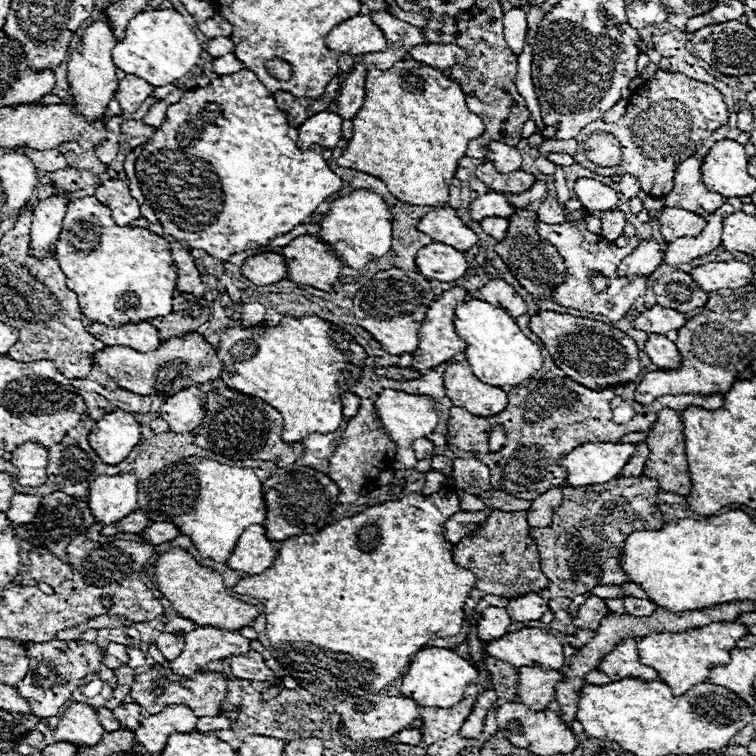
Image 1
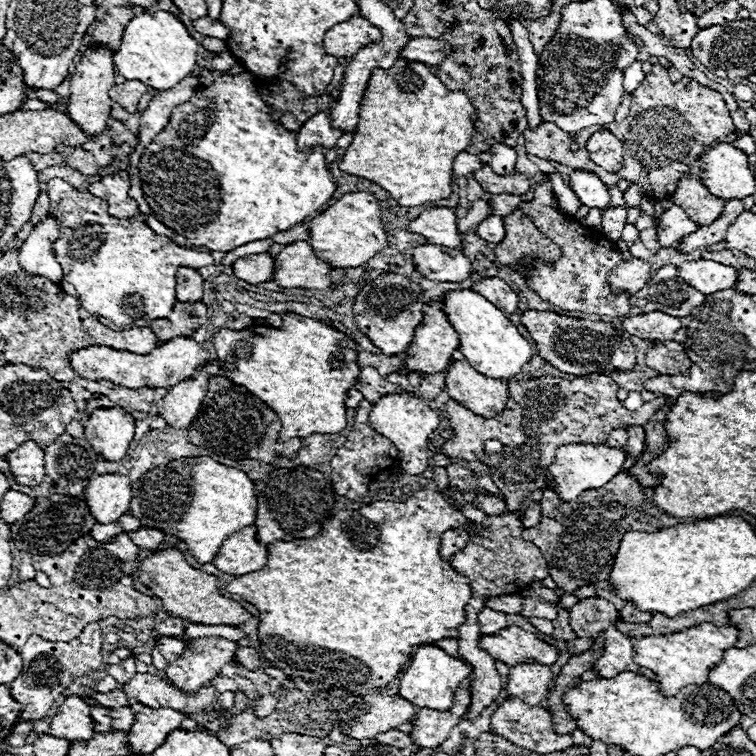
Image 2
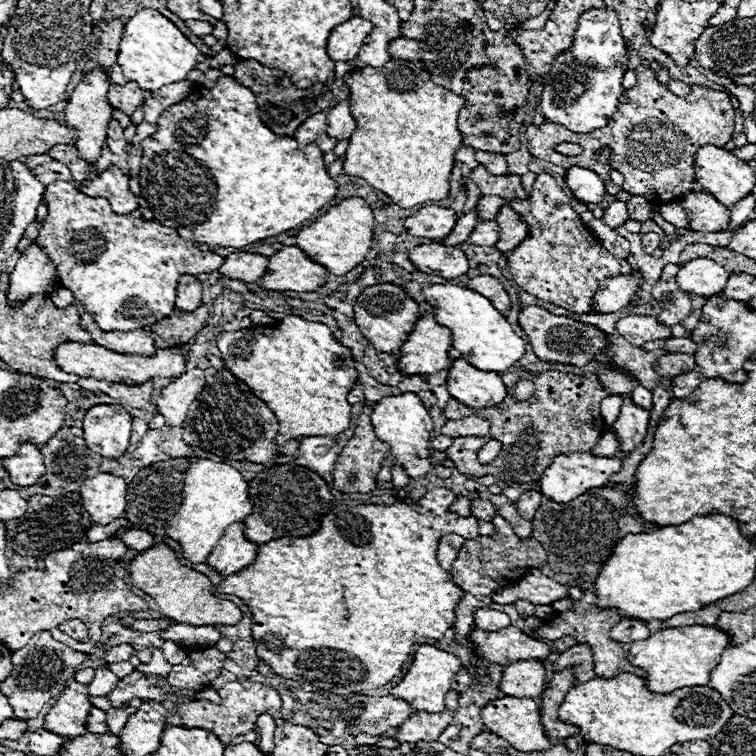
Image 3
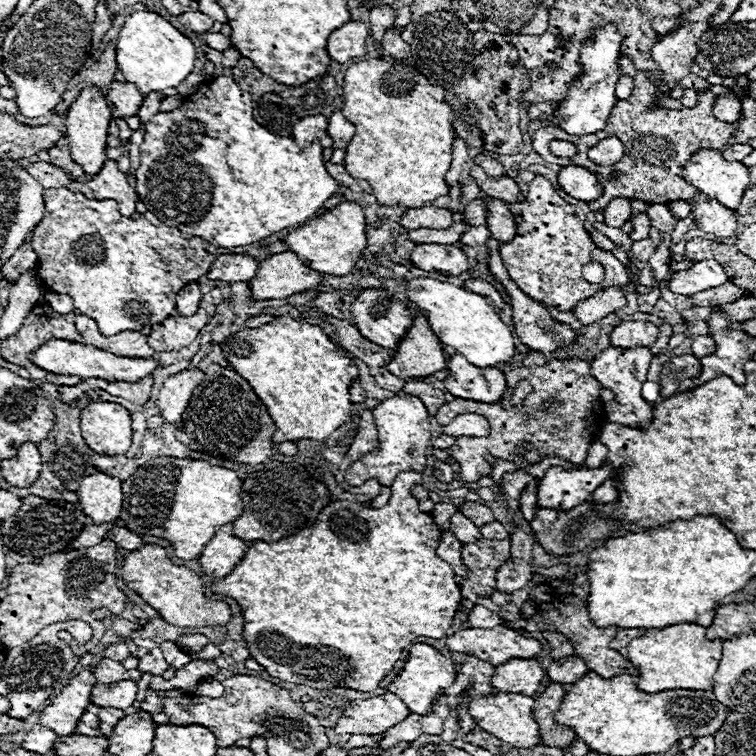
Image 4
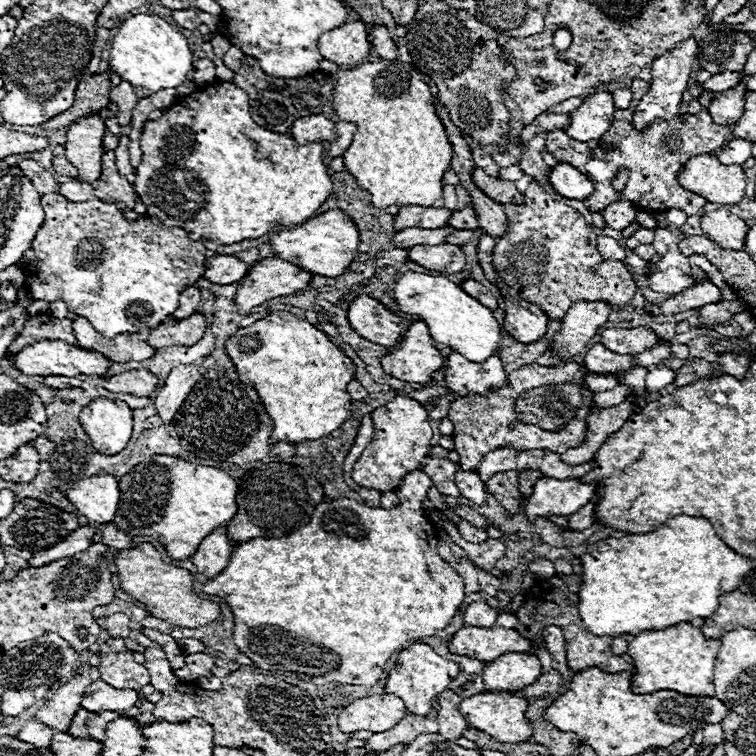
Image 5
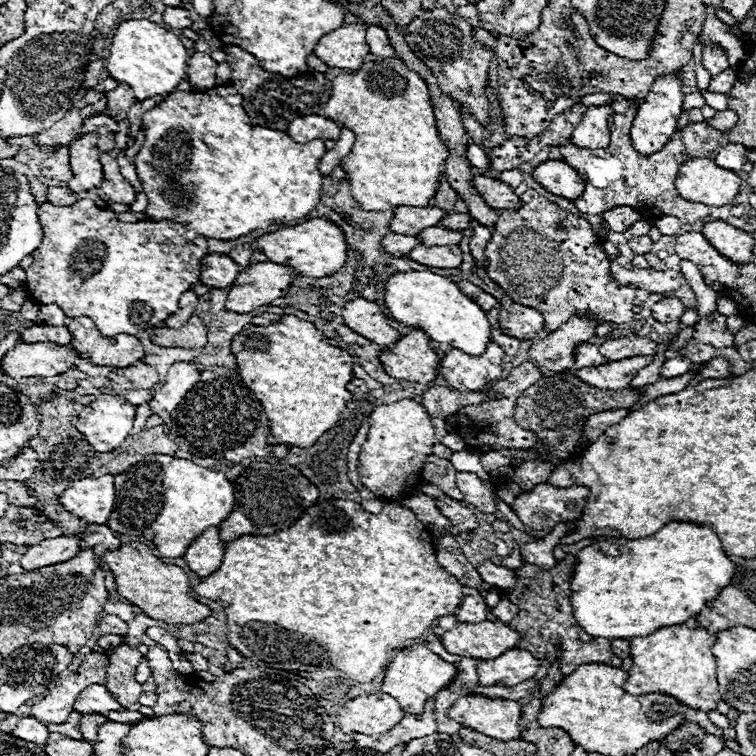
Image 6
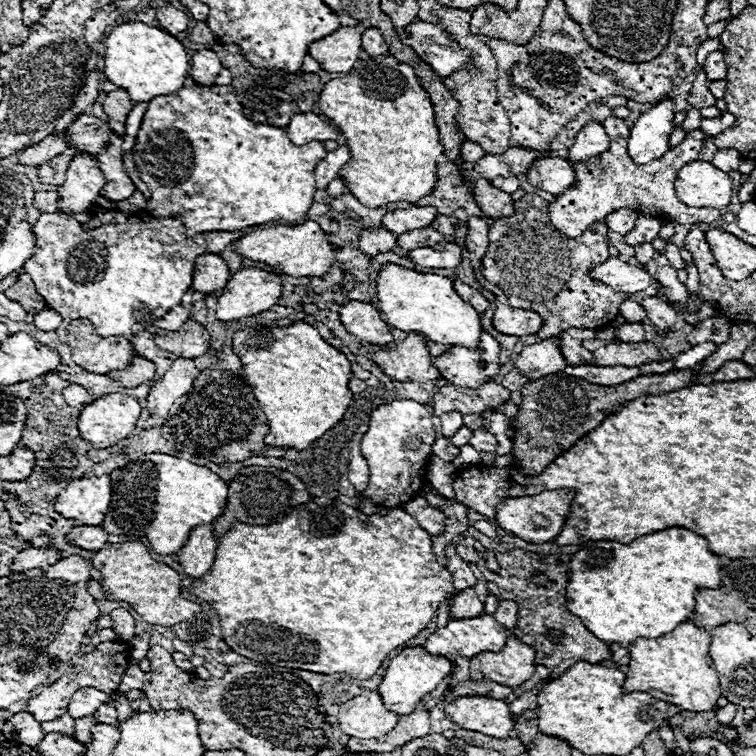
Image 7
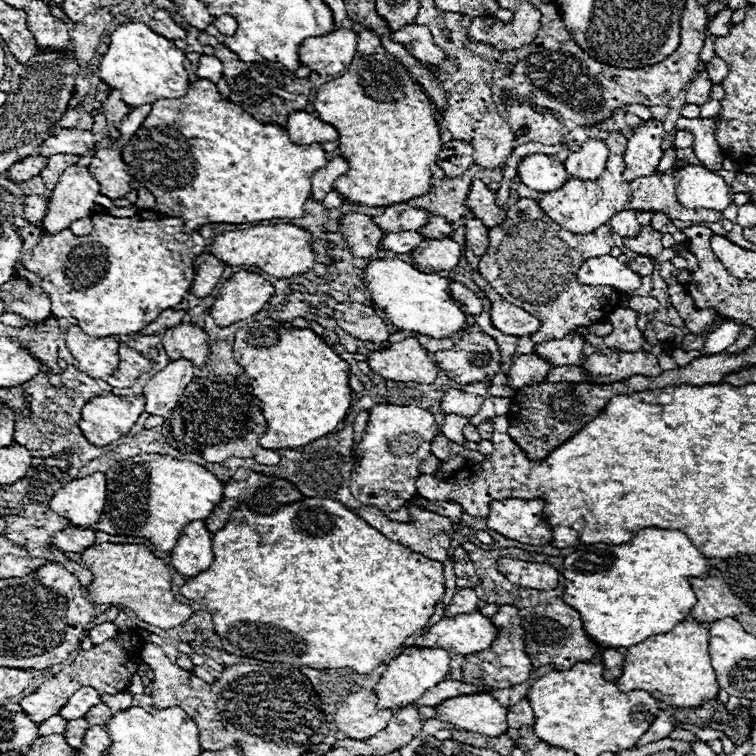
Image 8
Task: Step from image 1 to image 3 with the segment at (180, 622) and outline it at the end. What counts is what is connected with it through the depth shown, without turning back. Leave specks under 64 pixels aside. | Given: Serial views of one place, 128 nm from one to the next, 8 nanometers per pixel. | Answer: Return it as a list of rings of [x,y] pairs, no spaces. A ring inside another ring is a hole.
[[[160,618],[160,620],[134,620],[130,624],[132,630],[138,630],[138,632],[154,632],[154,630],[164,630],[168,626],[172,626],[174,622],[168,620],[168,618]]]

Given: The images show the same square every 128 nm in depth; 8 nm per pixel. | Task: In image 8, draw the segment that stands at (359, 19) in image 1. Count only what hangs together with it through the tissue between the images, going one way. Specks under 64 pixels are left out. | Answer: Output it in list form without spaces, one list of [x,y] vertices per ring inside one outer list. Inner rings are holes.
[[[336,28],[326,36],[314,36],[300,44],[300,64],[316,74],[344,72],[356,54],[358,36],[354,30]]]

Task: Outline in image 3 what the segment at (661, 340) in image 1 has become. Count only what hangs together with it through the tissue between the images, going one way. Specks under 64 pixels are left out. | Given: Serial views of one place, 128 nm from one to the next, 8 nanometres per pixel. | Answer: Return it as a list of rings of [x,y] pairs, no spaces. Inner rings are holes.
[[[668,352],[662,358],[658,358],[658,362],[654,364],[654,370],[664,370],[670,378],[672,376],[680,376],[690,372],[696,366],[694,356],[690,354],[676,354],[676,352]]]

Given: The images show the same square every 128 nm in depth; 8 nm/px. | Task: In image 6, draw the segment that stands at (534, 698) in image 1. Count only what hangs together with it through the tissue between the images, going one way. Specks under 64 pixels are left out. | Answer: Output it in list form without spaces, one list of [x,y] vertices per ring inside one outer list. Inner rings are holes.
[[[510,648],[494,660],[478,660],[476,672],[482,686],[516,686],[524,680],[532,680],[540,668],[540,660],[528,650]]]

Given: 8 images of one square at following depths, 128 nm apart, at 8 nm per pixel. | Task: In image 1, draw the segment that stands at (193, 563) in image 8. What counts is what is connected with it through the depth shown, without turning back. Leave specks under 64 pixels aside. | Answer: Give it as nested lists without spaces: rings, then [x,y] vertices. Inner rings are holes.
[[[256,524],[252,528],[246,528],[246,532],[242,532],[226,564],[232,570],[244,572],[244,574],[262,574],[272,566],[274,558],[276,558],[276,552],[272,548],[272,542],[266,540],[264,528]]]

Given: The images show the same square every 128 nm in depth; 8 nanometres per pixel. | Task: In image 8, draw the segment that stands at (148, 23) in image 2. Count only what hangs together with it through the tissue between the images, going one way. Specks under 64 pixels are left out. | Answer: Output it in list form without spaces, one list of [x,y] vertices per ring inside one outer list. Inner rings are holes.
[[[128,22],[118,26],[110,36],[108,50],[100,60],[100,78],[112,90],[120,90],[122,100],[132,108],[152,104],[156,100],[180,98],[186,94],[190,84],[188,72],[182,66],[184,58],[184,52],[176,48],[172,40],[152,32],[142,22]]]

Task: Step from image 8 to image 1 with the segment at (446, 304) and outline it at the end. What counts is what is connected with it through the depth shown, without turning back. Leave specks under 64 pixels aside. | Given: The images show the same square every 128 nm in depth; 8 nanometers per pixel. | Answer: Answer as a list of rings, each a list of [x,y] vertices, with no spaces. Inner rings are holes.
[[[470,298],[464,304],[458,304],[454,310],[454,328],[458,336],[468,344],[464,354],[472,366],[472,372],[486,384],[494,386],[518,386],[528,380],[534,372],[542,368],[542,354],[538,344],[522,334],[514,318],[506,310],[496,308],[484,300]]]

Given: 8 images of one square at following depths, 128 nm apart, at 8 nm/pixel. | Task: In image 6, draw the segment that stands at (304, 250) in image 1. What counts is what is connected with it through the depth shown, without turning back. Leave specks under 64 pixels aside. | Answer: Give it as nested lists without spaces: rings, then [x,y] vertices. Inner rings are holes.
[[[258,262],[246,266],[234,284],[230,286],[228,298],[224,308],[236,314],[248,314],[260,306],[272,304],[274,300],[282,298],[292,280],[300,276],[294,268],[274,262]]]

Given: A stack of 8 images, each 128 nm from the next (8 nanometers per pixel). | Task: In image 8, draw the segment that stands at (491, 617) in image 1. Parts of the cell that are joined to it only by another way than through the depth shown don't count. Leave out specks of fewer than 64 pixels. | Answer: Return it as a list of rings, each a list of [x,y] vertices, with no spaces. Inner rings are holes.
[[[458,588],[450,606],[444,610],[444,616],[458,616],[464,612],[474,612],[478,610],[478,596],[472,588]]]

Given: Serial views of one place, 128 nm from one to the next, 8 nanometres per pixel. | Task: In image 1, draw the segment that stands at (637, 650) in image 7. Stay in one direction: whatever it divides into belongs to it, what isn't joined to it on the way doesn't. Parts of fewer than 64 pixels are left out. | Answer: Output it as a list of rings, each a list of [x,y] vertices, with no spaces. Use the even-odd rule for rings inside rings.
[[[712,622],[702,628],[692,628],[686,632],[658,632],[638,640],[638,658],[642,664],[654,668],[662,682],[666,682],[674,696],[684,694],[692,686],[708,678],[710,668],[722,666],[730,660],[730,650],[736,646],[738,638],[746,634],[746,626],[738,622]]]

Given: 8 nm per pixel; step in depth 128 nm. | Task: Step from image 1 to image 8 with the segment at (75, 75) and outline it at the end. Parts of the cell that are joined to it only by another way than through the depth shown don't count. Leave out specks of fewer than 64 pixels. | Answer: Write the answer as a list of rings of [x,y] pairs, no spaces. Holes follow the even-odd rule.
[[[70,166],[60,176],[48,200],[48,212],[38,224],[44,232],[58,234],[74,220],[92,214],[94,198],[100,194],[100,184],[90,176],[86,166]]]

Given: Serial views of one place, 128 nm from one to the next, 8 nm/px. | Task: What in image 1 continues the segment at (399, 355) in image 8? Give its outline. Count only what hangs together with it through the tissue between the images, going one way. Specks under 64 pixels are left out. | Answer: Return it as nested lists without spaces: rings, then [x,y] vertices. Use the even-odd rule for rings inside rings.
[[[452,288],[452,290],[446,290],[436,302],[432,302],[428,306],[422,328],[418,330],[418,338],[420,338],[418,350],[414,350],[414,354],[412,354],[414,370],[432,370],[432,368],[440,366],[442,362],[448,362],[454,354],[466,350],[466,342],[460,340],[460,336],[454,332],[454,308],[456,308],[456,304],[460,304],[462,300],[468,300],[468,298],[470,298],[470,294],[466,290]]]

